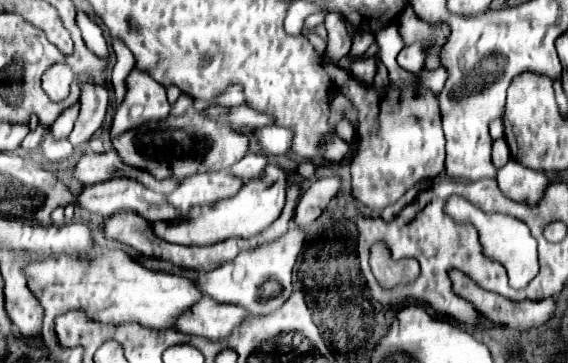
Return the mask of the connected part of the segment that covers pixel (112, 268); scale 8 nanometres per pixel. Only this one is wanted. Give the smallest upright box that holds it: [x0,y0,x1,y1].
[26,249,204,335]

